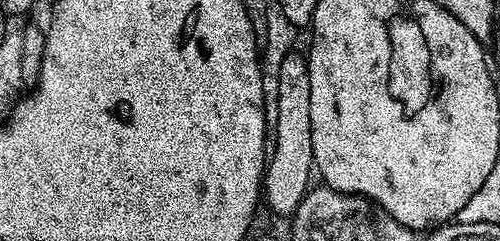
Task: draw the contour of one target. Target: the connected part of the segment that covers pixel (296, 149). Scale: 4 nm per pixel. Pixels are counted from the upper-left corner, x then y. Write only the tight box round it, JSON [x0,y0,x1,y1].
[264,52,315,216]

